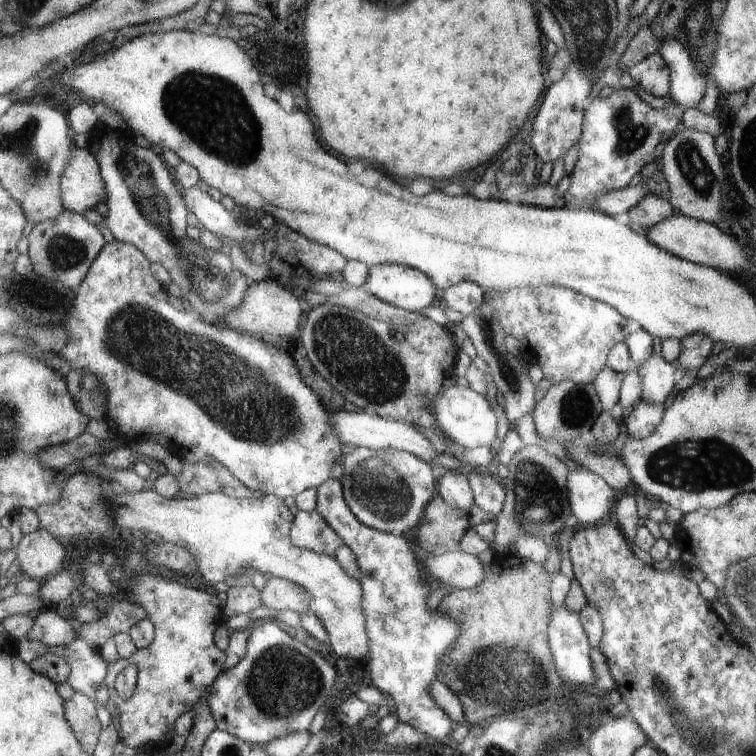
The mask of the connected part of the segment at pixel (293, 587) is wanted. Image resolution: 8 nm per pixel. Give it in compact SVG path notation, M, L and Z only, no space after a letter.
M269 576L266 585L258 591L260 604L271 610L293 610L298 614L309 612L310 593L287 579Z

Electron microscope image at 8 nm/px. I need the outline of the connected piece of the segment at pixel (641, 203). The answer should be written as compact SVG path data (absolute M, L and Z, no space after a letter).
M648 192L627 211L630 225L639 231L650 229L671 214L672 206L669 201Z

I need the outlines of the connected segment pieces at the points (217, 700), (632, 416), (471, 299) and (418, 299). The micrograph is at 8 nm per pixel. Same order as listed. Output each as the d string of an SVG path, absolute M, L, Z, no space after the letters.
M263 619L252 626L245 656L239 664L223 671L215 679L208 694L208 704L219 729L244 741L263 746L286 734L307 731L311 719L330 694L336 672L334 665L323 656L298 642L273 622Z
M639 399L625 411L623 420L629 437L645 438L659 424L664 408L660 404L646 403Z
M461 281L441 292L439 301L447 308L460 312L466 317L474 311L485 298L485 290L471 281Z
M383 263L369 267L362 289L376 299L419 311L436 301L435 285L417 269Z

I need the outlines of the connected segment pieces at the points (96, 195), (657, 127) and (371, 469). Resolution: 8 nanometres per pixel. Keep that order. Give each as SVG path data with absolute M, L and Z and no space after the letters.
M76 147L72 163L64 170L62 176L62 199L66 207L80 215L95 208L103 210L107 197L108 192L97 157L89 150Z
M614 88L609 96L602 100L593 95L584 110L582 131L578 138L577 161L568 174L570 184L562 195L565 206L568 209L591 206L597 195L627 185L629 180L639 173L644 165L654 160L655 146L661 142L661 134L663 132L670 133L675 125L681 122L683 112L684 108L675 103L663 108L663 110L654 110L632 89Z
M356 447L339 458L343 474L339 479L345 504L365 526L399 536L417 526L431 497L435 478L429 465L414 454L386 449Z

